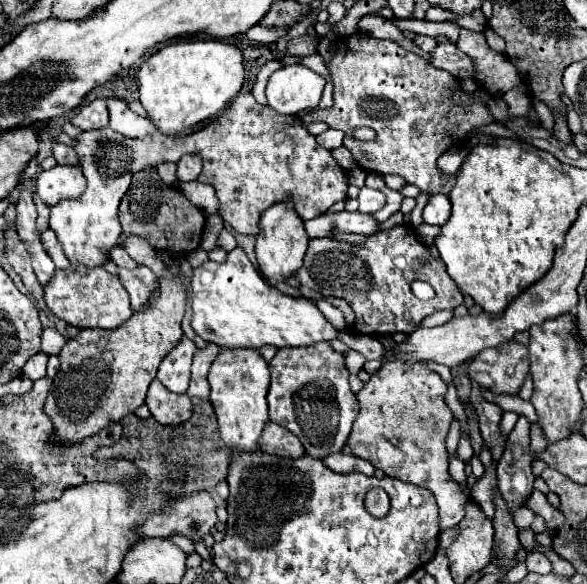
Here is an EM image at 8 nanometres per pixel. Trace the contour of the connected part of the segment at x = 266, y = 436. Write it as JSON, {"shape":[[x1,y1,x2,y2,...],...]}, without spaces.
{"shape":[[267,422,257,450,265,452,265,454,275,454,275,456,289,456,289,458,299,458,305,454,299,438,295,438,295,434,291,434,287,428,275,424,275,422]]}

